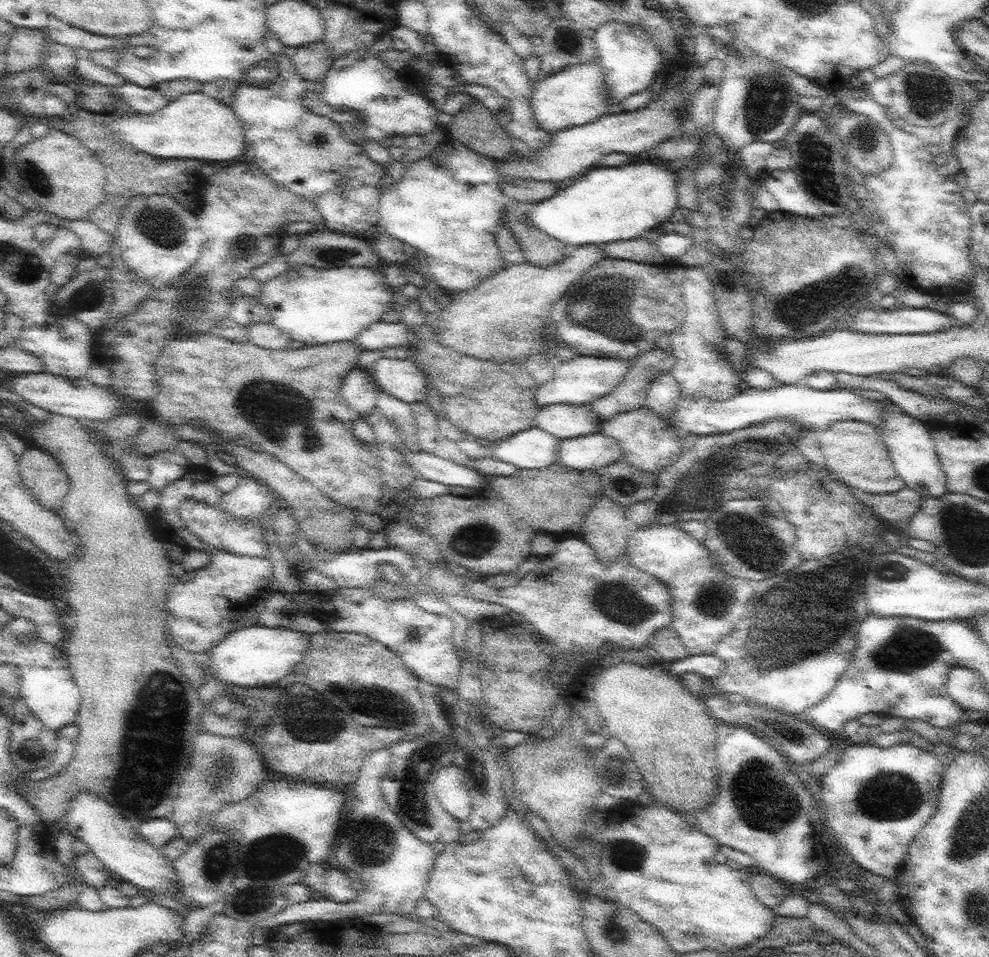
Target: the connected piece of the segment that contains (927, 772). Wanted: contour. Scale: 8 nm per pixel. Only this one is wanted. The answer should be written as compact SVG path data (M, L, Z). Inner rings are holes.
M869 742L865 746L845 746L839 762L823 778L819 778L813 790L817 796L817 808L823 812L825 832L835 840L835 844L845 848L851 860L867 872L883 876L883 880L891 880L897 876L899 866L907 860L907 850L913 836L917 836L917 832L925 828L927 820L933 816L939 802L943 776L943 758L939 752L925 752L911 744L875 748Z

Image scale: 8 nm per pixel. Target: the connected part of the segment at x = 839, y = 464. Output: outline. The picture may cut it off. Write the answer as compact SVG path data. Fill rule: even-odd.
M837 422L837 424L831 424L825 432L821 432L819 444L827 464L825 468L847 486L859 488L863 492L877 494L877 496L893 494L905 488L905 482L903 478L897 476L887 444L881 438L877 426L871 426L865 422Z

